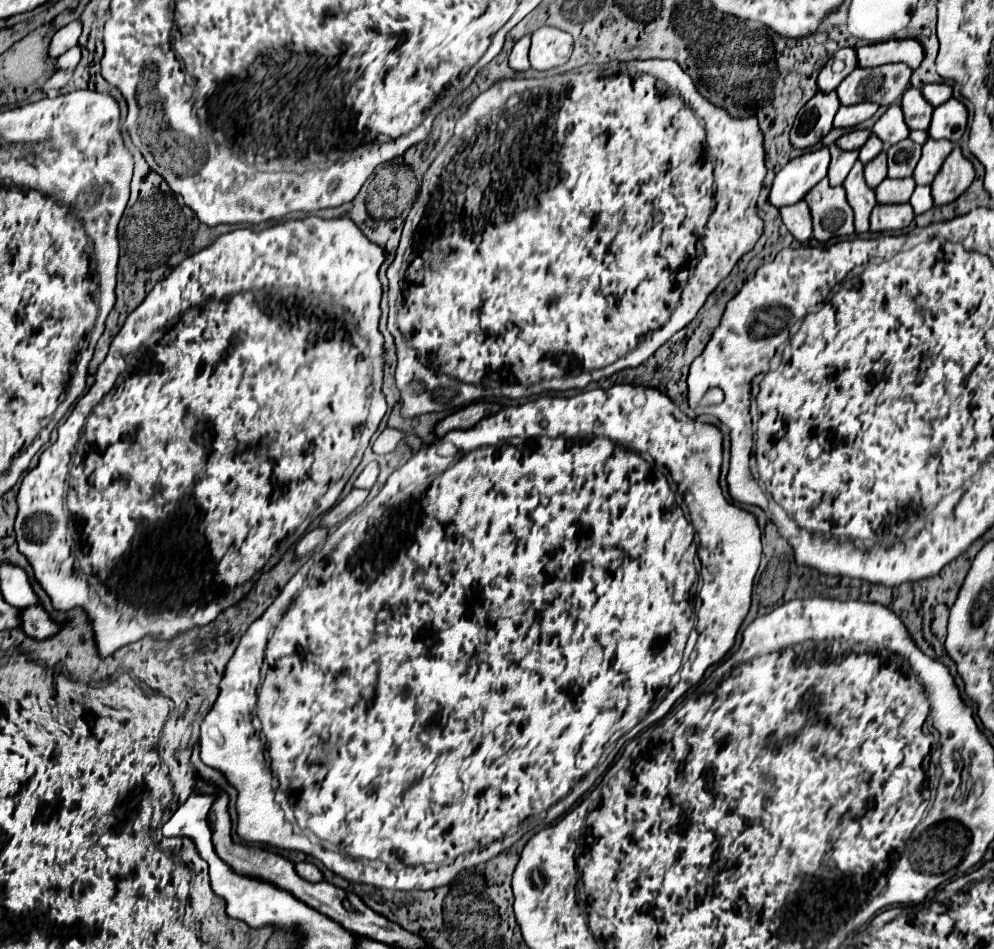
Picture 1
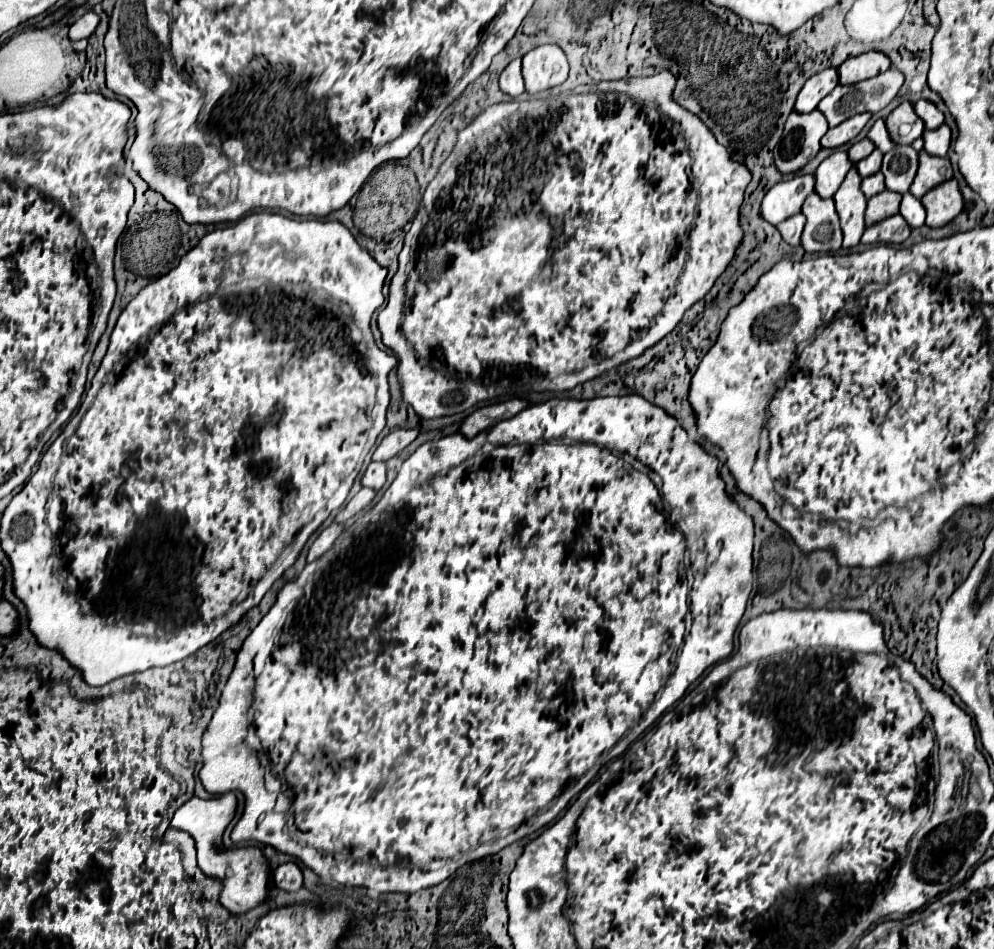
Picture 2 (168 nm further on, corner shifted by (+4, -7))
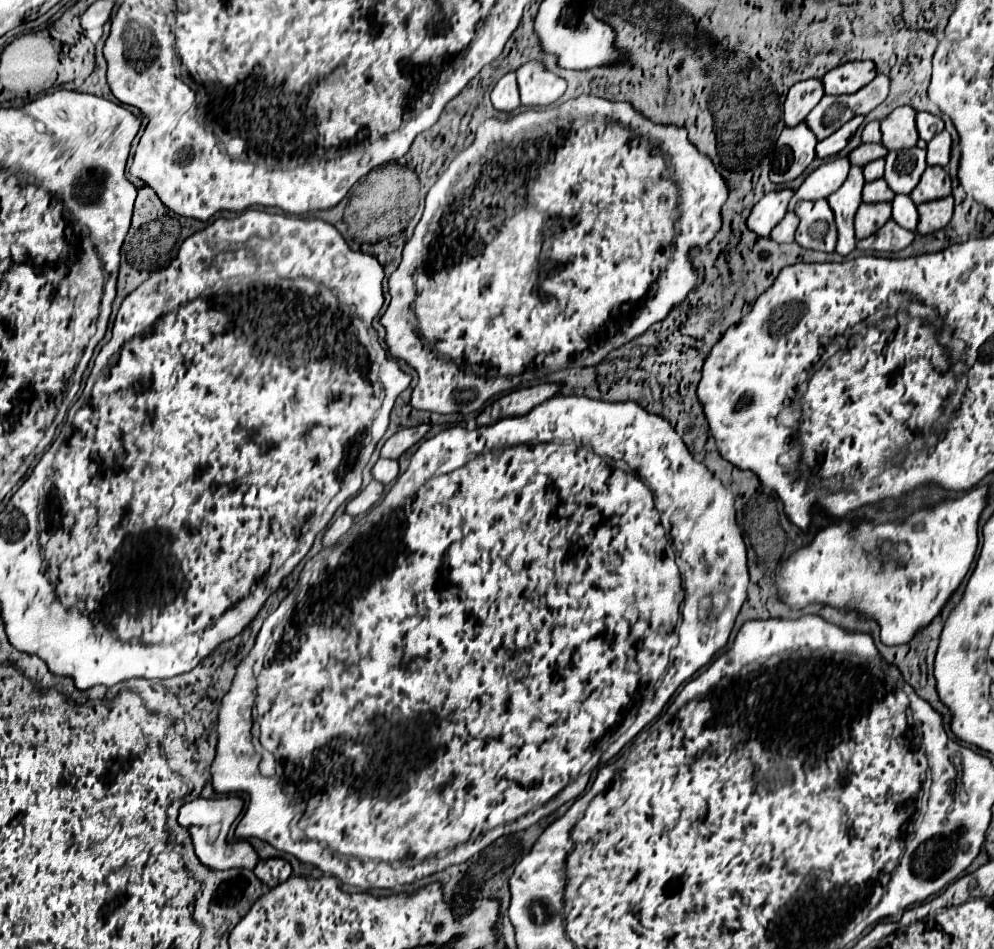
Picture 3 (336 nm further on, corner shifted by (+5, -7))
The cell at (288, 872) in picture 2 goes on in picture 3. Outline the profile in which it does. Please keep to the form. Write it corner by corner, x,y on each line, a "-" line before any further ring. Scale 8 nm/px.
269,858
269,860
259,860
259,866
255,868
255,876
265,882
267,886
275,888
283,884
289,876
293,874
291,864
283,858

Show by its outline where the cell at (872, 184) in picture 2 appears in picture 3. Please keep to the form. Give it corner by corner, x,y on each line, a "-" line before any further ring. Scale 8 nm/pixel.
883,178
867,182
863,188
863,202
889,202
893,198
895,198
895,194
891,192
891,188
887,186
887,182

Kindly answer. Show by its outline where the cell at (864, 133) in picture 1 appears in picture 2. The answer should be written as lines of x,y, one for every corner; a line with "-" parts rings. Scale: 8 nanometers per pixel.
864,138
864,140
860,140
860,142
856,142
856,144
852,144
850,146
850,150
848,150
848,156
850,156
850,162
860,162
862,158
866,158
870,152
874,150
874,144
868,140
868,138

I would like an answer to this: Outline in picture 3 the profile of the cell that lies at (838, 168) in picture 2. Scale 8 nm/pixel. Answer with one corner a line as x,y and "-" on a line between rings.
835,158
831,162
821,164
817,170
813,170
799,190
795,192
795,200
819,200
827,198
835,190
841,188
849,172
849,160
847,158

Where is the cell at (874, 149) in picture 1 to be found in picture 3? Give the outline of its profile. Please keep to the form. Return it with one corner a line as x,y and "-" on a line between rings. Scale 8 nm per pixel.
879,158
879,160
873,160
869,164
863,166
863,174
865,174
865,180
877,180
883,176
883,166
885,166
885,160

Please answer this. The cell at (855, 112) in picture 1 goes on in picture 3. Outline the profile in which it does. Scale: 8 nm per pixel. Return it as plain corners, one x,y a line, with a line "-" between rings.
855,116
845,126
841,126
837,132
833,132
825,140
821,140
817,144
817,156
819,158
829,158
829,156
835,156
837,152
841,152
847,146
849,138
855,134
855,130
861,126
863,120
865,120
865,116

